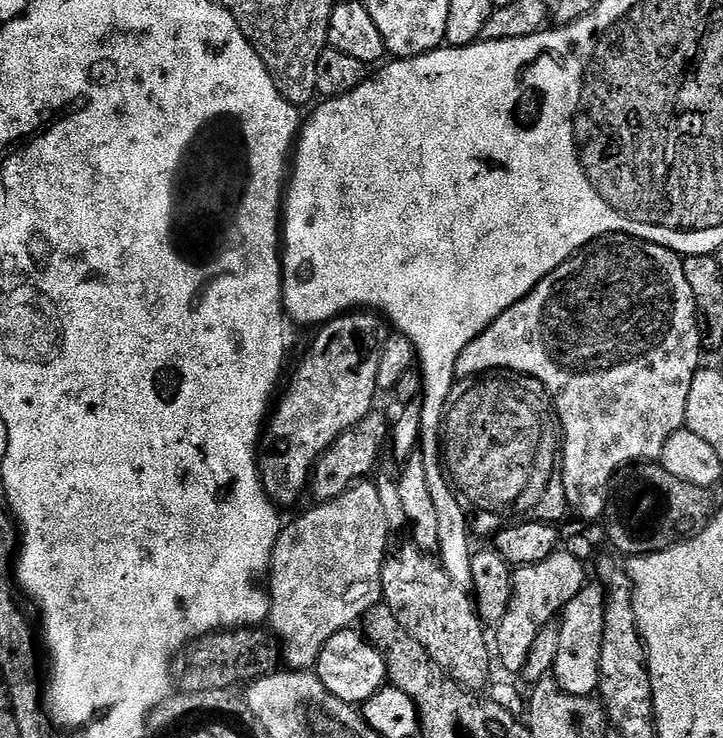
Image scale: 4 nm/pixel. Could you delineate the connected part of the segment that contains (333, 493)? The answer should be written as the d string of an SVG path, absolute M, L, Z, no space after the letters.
M373 410L366 414L366 418L362 418L362 422L358 422L350 430L346 430L339 436L334 443L326 449L320 456L319 462L312 469L310 477L310 496L312 492L313 501L323 502L325 500L333 500L338 498L345 492L346 489L352 487L353 484L363 481L376 468L376 463L380 460L380 451L385 451L386 445L390 440L390 420L389 417L384 417L379 410Z

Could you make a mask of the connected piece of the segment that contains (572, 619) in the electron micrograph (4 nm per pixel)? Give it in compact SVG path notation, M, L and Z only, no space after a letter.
M589 582L566 605L559 617L561 637L554 669L554 679L563 692L575 696L592 696L600 687L600 655L604 629L606 593L599 583Z

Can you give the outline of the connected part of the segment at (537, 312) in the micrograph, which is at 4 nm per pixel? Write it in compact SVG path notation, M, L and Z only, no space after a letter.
M613 234L599 236L584 247L583 252L575 255L558 270L551 272L526 298L522 298L510 310L506 310L492 323L462 354L458 354L456 375L459 379L469 380L472 376L482 376L485 372L503 370L506 372L519 372L522 376L534 378L548 391L552 397L554 411L558 417L559 427L562 429L562 449L564 452L563 475L567 507L581 520L596 522L601 519L604 512L604 503L607 502L608 483L612 475L619 468L627 469L641 462L659 461L666 442L675 432L681 431L686 424L686 402L690 398L690 386L694 382L696 373L702 367L700 361L702 353L702 333L700 321L696 314L696 299L690 282L686 282L686 270L679 252L664 248L661 244L651 244L649 240L639 240L636 236Z

